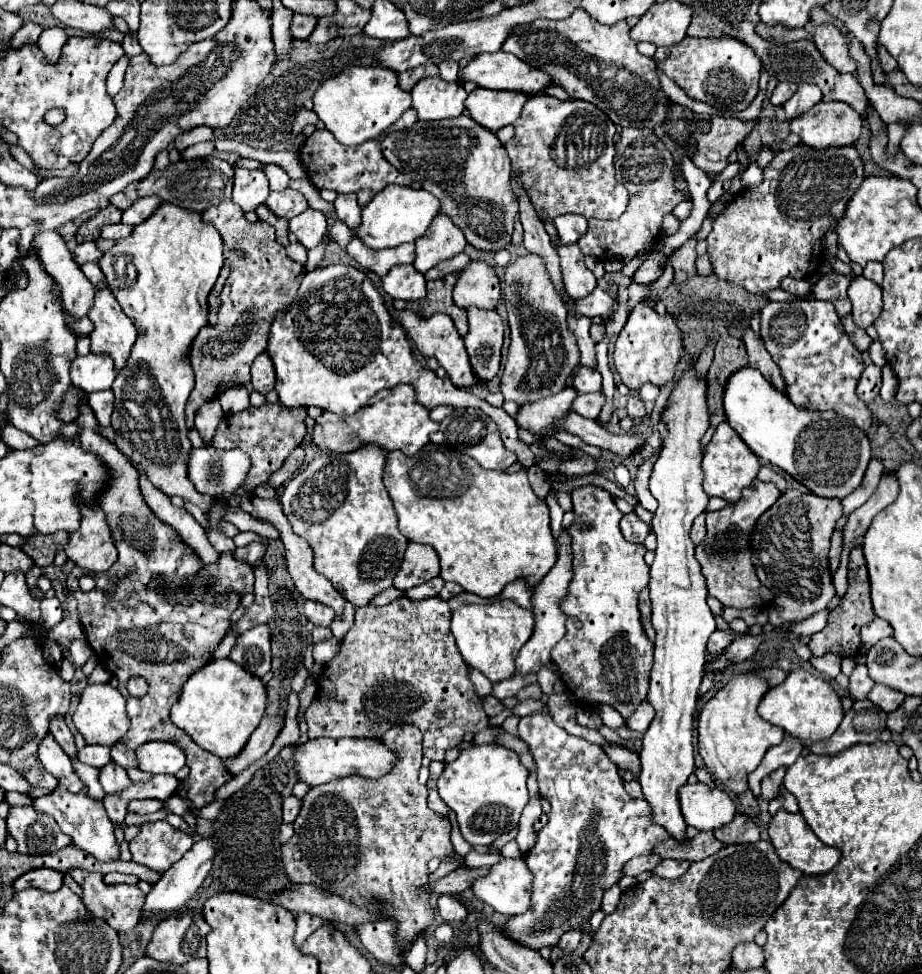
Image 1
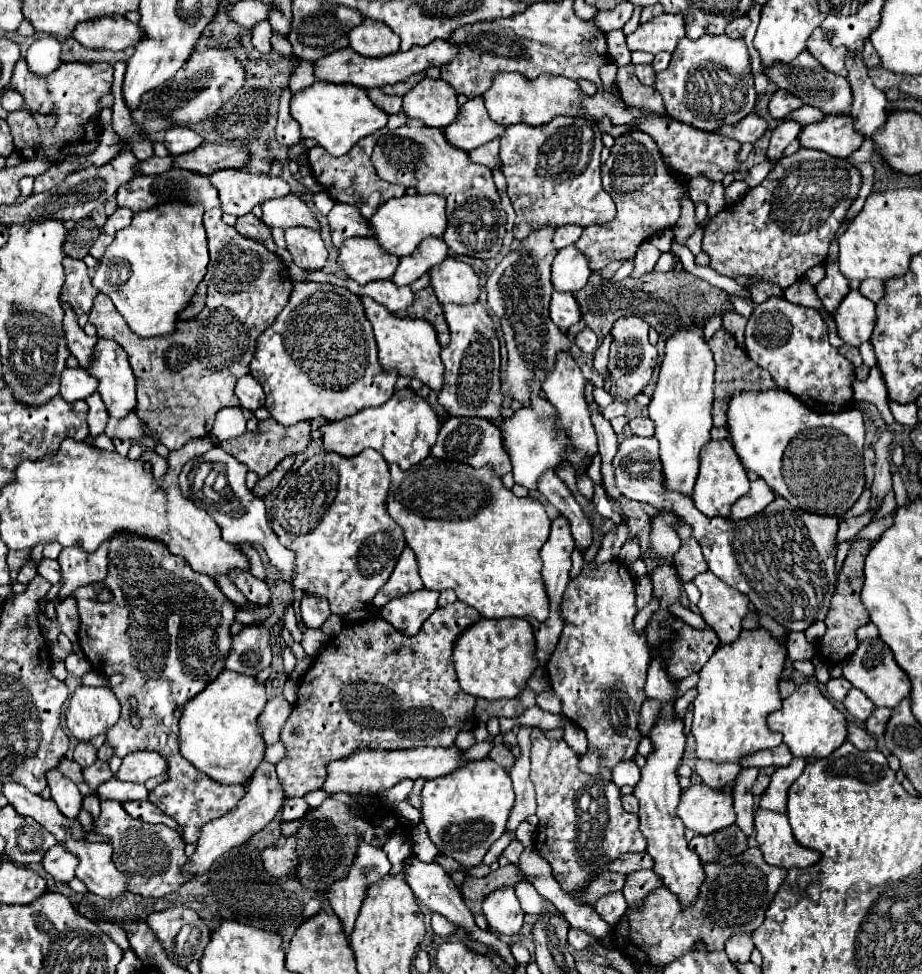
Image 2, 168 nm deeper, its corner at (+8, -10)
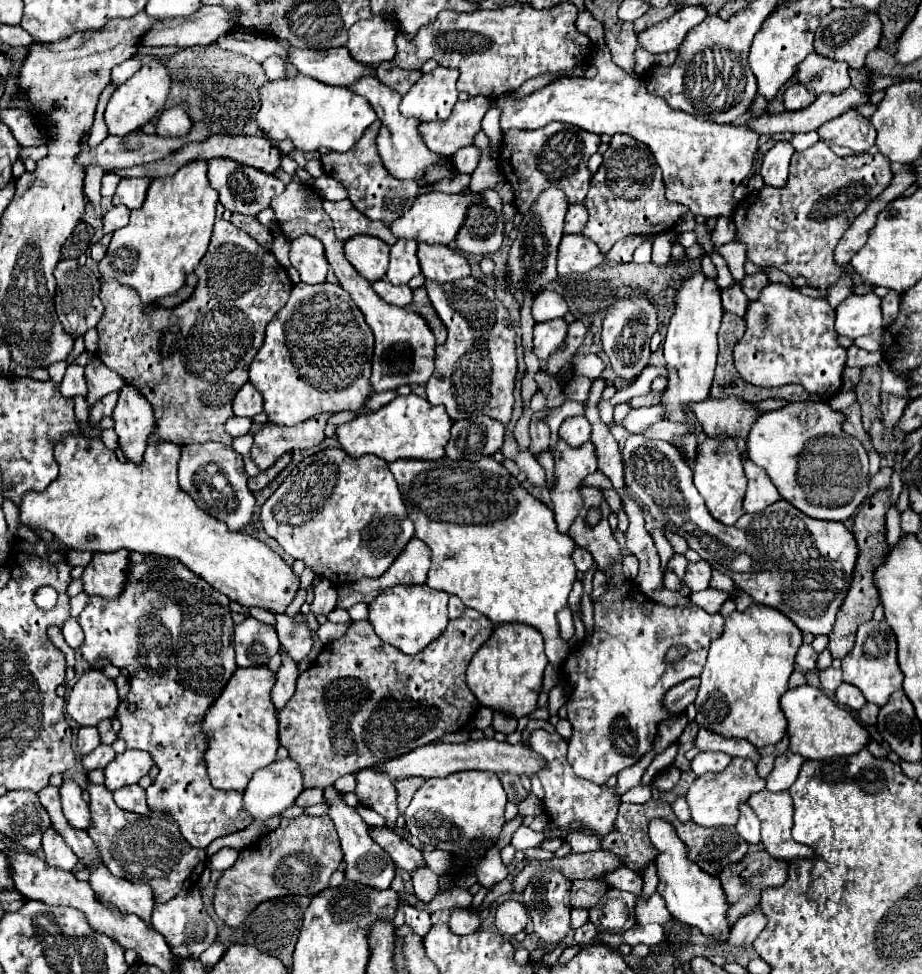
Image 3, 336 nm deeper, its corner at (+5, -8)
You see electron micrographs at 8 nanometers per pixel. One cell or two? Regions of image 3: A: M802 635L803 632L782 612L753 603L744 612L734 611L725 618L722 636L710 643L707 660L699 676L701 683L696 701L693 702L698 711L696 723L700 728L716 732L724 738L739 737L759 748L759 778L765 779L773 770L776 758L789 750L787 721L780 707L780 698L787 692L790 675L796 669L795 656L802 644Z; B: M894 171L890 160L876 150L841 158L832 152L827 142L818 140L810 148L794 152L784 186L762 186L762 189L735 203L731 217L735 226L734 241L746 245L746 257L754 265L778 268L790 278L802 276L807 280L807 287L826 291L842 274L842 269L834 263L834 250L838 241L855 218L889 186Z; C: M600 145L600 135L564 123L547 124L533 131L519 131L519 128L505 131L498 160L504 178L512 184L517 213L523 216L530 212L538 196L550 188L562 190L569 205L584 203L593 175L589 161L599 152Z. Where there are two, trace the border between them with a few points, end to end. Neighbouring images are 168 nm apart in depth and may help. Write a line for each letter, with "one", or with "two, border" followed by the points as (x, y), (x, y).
A: two, border (786, 735), (776, 743), (770, 743), (759, 748)
B: one
C: one

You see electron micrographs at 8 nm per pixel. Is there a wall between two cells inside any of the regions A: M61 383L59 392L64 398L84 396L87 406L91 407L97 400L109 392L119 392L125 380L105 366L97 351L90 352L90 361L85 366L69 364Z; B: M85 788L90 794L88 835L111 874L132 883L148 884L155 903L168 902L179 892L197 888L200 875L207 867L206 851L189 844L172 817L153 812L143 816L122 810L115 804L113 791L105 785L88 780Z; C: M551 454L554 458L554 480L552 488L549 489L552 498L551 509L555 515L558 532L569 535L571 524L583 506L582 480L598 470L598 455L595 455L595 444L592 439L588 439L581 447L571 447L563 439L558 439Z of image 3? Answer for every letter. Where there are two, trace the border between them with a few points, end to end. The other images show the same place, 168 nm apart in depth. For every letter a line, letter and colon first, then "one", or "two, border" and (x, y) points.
A: two, border (84, 367), (84, 378), (87, 386), (85, 397)
B: one
C: one

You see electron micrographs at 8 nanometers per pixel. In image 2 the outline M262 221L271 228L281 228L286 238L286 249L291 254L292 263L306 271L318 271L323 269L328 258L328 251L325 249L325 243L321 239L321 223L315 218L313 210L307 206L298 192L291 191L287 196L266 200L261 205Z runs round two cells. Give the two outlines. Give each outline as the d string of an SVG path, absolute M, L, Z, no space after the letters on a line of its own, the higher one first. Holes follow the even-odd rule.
M291 191L287 196L266 200L261 209L261 219L269 229L276 227L286 231L297 226L316 231L321 229L313 210L298 196L298 192Z
M297 226L287 229L284 234L286 249L291 254L292 263L310 272L323 269L328 251L320 231Z

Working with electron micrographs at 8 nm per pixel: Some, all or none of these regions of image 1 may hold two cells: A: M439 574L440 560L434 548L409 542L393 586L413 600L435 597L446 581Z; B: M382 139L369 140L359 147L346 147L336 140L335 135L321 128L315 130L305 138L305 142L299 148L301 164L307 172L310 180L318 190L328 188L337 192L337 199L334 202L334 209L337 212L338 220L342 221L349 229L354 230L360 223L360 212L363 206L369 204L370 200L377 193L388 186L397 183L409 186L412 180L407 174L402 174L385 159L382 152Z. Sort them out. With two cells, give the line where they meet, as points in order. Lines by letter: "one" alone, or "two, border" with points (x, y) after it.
A: two, border (438, 576), (421, 583), (404, 591)
B: two, border (337, 194), (352, 192), (361, 207)

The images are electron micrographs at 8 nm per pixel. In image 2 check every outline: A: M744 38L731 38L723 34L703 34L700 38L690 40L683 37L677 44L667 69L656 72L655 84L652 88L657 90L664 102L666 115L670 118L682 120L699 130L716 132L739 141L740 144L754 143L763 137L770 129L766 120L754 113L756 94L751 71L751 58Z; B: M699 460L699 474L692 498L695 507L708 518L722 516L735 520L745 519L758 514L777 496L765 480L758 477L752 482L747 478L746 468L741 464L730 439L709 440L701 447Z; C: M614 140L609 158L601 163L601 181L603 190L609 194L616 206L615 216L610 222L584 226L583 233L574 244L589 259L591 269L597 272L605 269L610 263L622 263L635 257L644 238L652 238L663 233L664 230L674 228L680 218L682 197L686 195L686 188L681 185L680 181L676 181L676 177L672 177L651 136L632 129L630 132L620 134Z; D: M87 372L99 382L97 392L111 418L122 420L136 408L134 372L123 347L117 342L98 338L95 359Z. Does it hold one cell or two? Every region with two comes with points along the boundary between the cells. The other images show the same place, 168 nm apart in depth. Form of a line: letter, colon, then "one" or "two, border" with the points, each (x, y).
A: two, border (752, 111), (741, 120), (733, 124), (722, 125), (717, 130)
B: two, border (750, 481), (746, 492), (732, 504), (730, 517)
C: one
D: one

